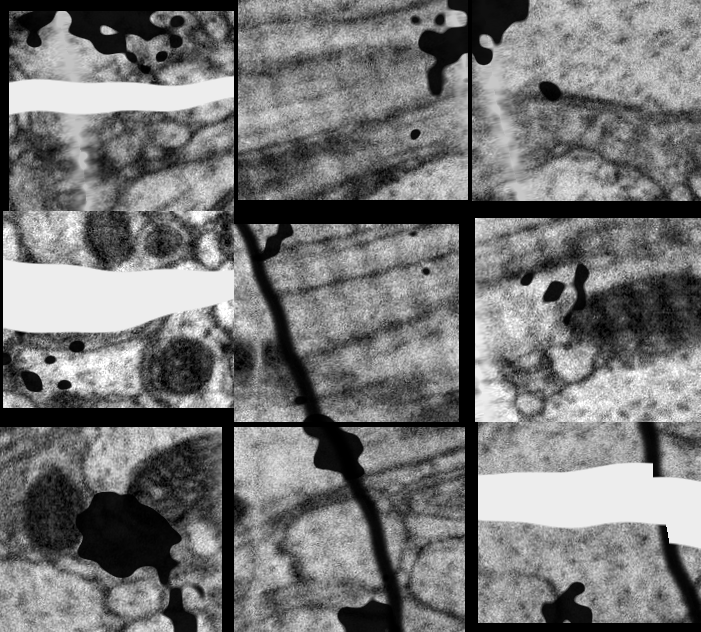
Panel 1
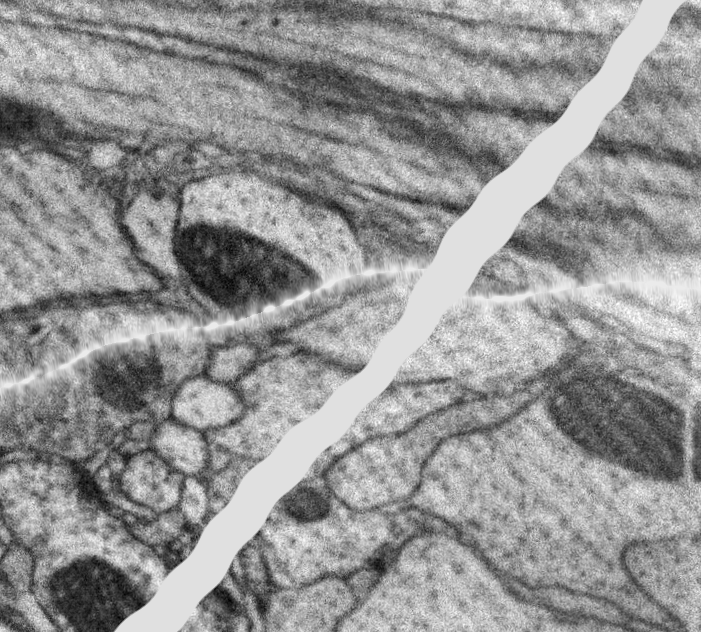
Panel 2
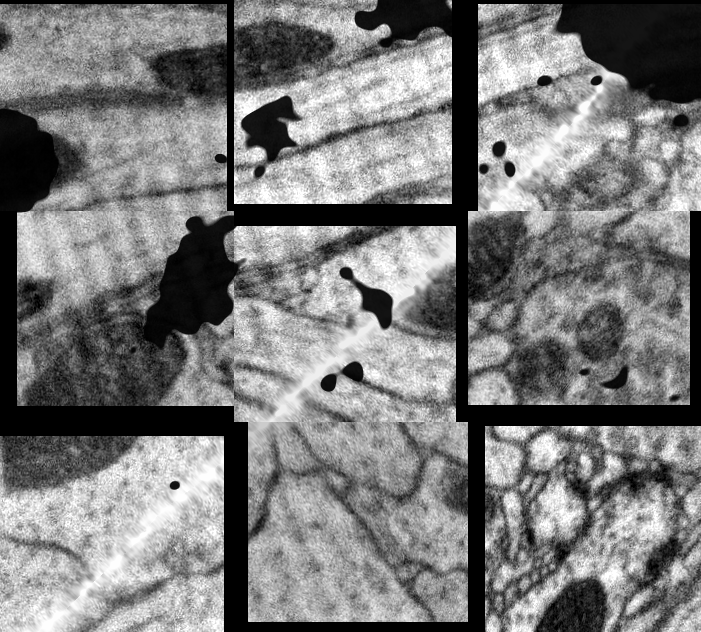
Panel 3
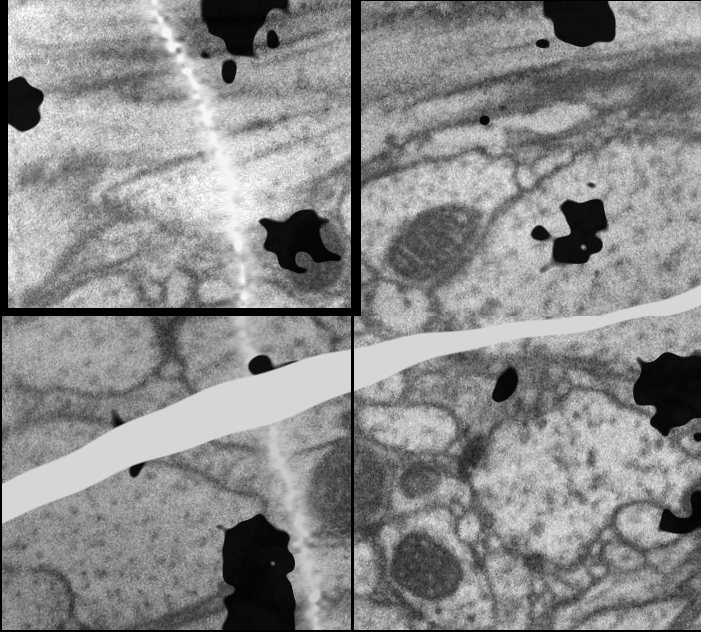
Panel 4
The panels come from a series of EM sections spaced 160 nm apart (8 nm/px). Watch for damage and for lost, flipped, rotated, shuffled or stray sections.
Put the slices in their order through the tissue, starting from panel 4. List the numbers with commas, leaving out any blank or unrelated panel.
4, 1, 2, 3

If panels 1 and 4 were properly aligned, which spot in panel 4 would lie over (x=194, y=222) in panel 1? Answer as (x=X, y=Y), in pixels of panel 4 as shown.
(x=437, y=457)

